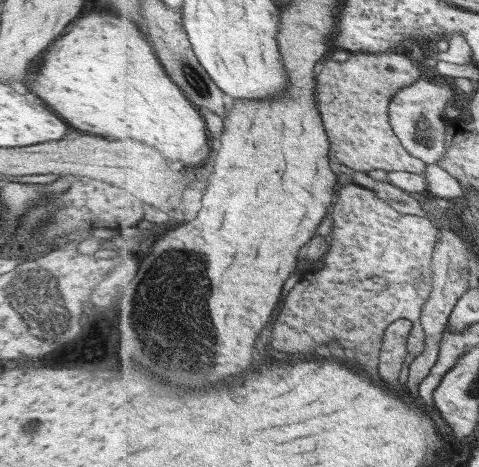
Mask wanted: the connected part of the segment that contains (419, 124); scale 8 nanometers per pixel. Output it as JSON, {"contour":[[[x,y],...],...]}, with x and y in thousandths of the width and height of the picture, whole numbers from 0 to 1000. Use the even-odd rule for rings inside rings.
{"contour":[[[877,171],[854,188],[839,188],[818,210],[816,268],[827,289],[866,338],[894,353],[914,349],[935,319],[935,268],[931,236],[950,197],[933,180],[904,180]]]}

